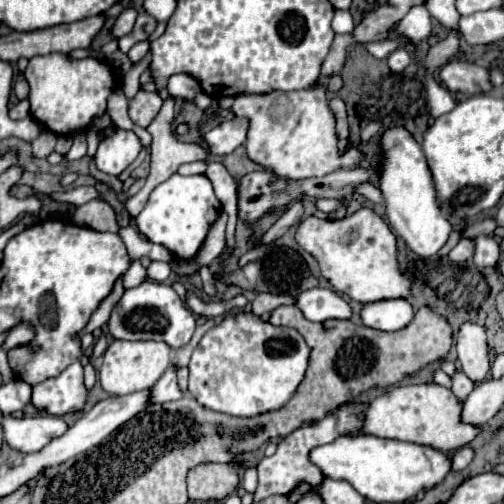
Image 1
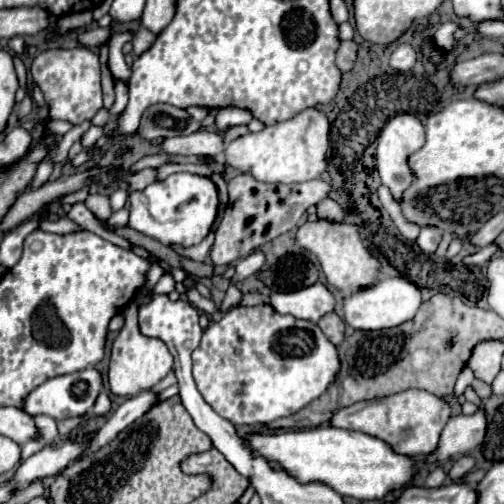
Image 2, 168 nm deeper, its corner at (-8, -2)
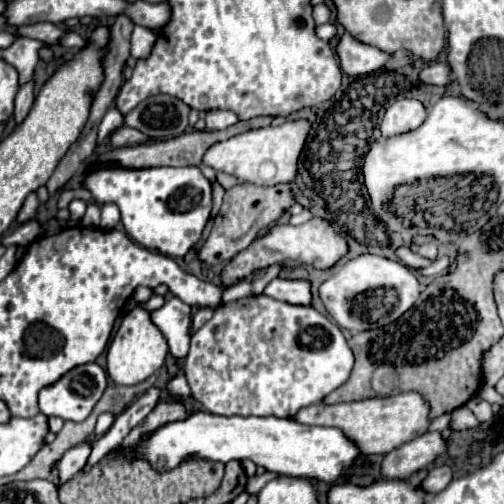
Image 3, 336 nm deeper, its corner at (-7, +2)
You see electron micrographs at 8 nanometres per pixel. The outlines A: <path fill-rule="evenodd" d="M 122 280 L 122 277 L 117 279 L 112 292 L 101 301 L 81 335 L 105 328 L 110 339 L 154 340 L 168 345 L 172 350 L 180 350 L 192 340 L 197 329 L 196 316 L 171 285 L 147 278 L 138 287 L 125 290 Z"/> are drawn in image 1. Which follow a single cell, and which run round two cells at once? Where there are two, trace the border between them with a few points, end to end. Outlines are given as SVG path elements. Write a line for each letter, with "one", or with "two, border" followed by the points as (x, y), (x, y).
A: two, border (124, 289), (121, 297), (110, 312), (105, 328)

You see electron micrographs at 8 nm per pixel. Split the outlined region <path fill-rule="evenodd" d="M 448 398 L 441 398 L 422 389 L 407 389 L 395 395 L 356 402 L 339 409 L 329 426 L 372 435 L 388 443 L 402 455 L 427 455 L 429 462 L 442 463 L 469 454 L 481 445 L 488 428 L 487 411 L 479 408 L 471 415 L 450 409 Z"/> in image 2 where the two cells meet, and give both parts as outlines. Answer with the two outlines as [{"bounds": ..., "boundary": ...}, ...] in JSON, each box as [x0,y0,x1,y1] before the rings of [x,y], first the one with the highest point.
[{"bounds":[328,389,455,457],"boundary":[[[407,389],[395,395],[356,402],[339,409],[328,425],[372,435],[388,443],[397,454],[428,457],[438,448],[441,431],[455,413],[446,402],[449,402],[448,398],[438,397],[428,391]]]},{"bounds":[428,408,487,463],"boundary":[[[479,408],[471,415],[454,413],[441,431],[438,448],[428,456],[428,461],[442,463],[469,454],[483,443],[487,428],[486,409]]]}]

